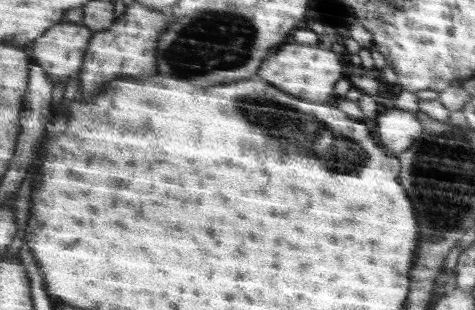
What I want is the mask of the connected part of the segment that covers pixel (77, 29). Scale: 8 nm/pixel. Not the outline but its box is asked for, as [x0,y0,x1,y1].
[33,22,93,84]

